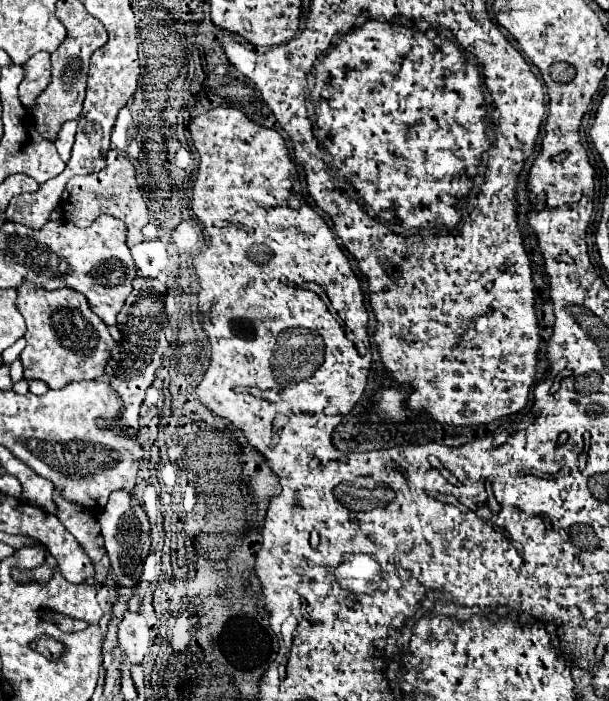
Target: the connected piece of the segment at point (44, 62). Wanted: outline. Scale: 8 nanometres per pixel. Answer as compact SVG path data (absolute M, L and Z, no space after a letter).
M37 53L25 63L25 79L21 81L19 87L19 99L25 107L33 105L37 95L45 91L51 75L51 63L49 63L49 53Z

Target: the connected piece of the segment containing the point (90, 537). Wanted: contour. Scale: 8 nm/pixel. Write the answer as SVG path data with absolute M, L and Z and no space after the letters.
M55 489L55 503L57 503L57 517L61 519L61 523L65 523L67 531L71 531L77 541L83 545L85 553L91 557L93 563L101 561L101 557L105 555L105 547L103 547L103 537L99 531L99 523L95 519L93 513L89 513L83 505L75 505L75 503L67 503L59 497L59 491Z

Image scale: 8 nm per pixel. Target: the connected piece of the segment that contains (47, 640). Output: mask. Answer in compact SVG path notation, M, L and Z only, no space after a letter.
M41 637L41 639L37 639L35 641L35 649L39 651L39 653L43 653L45 657L49 657L49 659L57 659L59 655L61 655L61 649L63 645L59 643L59 641L55 641L55 639L51 639L51 637Z

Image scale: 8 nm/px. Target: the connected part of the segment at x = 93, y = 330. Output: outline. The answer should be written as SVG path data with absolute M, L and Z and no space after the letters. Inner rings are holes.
M25 285L17 287L17 291L17 307L27 323L27 347L21 353L25 379L41 379L49 389L61 389L71 381L99 379L107 373L105 369L111 349L115 347L115 339L107 325L93 313L82 293L68 287L43 291L33 287L25 289ZM71 305L78 311L57 311L61 307L71 309Z

